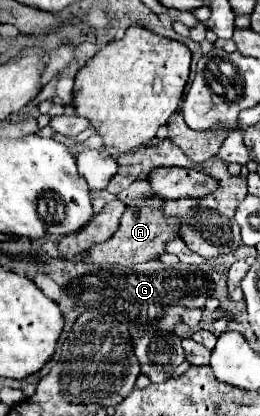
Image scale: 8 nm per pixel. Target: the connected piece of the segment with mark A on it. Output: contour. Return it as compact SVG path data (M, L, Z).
M156 196L142 198L136 204L126 208L126 212L120 220L120 228L116 230L116 234L110 240L106 240L104 244L92 246L90 252L86 252L86 254L76 254L76 256L56 254L56 258L72 260L72 262L86 262L90 258L92 264L120 264L120 266L132 266L138 262L154 260L164 252L164 244L168 240L178 238L178 220L164 218L160 214L160 206L162 206L162 200Z

